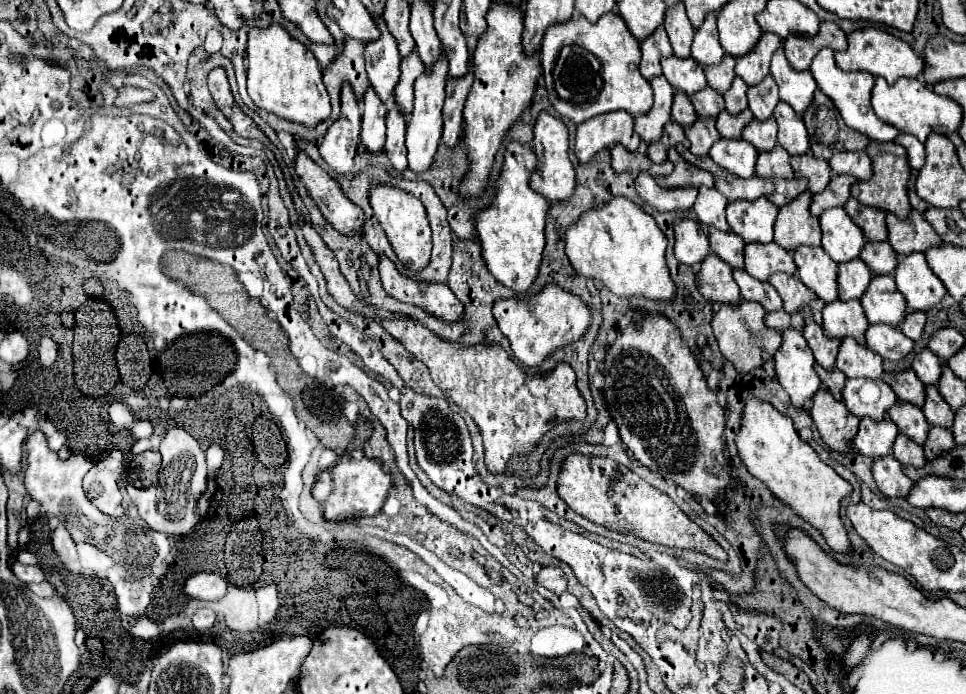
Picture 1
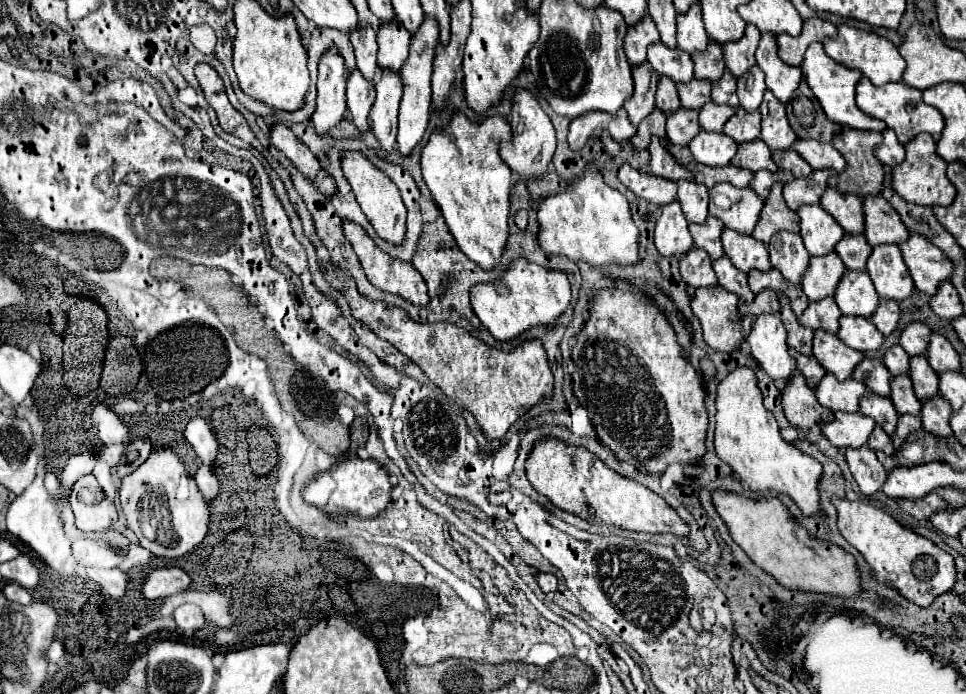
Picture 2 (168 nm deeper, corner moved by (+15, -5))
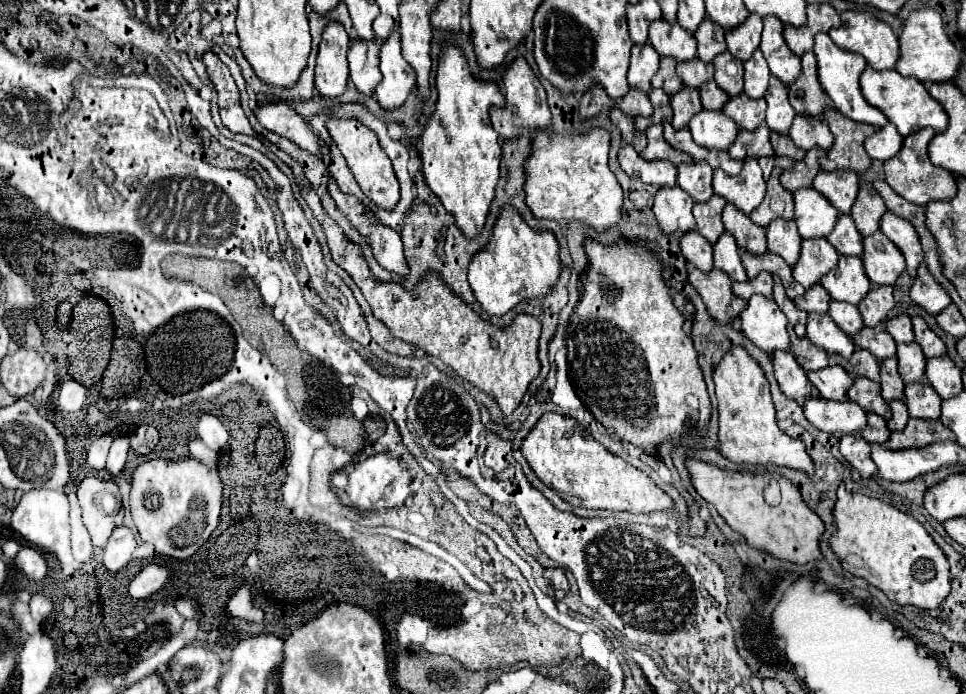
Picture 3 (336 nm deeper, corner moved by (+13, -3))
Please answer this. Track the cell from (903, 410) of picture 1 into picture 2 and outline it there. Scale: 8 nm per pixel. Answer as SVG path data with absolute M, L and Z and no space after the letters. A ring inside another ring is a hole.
M871 393L865 399L861 399L861 413L873 417L875 423L881 425L887 435L895 433L897 421L899 421L899 413L893 407L891 399L881 399L881 395L873 395Z

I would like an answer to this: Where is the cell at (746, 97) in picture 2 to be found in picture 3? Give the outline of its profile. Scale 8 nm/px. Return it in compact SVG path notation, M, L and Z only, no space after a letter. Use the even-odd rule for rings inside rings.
M755 49L751 59L745 61L745 93L749 97L763 97L767 91L769 81L769 67L761 53L761 49Z

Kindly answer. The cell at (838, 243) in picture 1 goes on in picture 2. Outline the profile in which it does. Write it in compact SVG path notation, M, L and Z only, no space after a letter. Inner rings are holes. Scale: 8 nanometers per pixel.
M821 205L801 207L797 215L801 219L801 239L813 257L835 251L835 245L843 239L845 231L841 231L841 225L827 211L823 211Z

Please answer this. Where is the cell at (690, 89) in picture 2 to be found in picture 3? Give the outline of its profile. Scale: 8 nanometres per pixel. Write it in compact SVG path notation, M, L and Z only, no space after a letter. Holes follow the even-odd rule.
M693 57L691 61L677 63L677 73L683 83L687 83L691 87L699 87L703 81L713 79L713 65L703 63L699 57Z

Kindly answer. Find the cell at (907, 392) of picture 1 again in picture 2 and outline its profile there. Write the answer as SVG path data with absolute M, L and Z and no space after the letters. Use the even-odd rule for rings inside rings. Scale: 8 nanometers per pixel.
M865 359L857 371L853 371L853 379L865 383L873 393L881 397L891 397L891 373L883 367L881 361Z

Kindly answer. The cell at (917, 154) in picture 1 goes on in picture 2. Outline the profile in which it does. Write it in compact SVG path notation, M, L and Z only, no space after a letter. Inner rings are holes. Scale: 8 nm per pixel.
M887 129L883 133L883 143L877 147L875 151L877 159L883 163L883 165L889 165L889 167L897 167L899 163L903 163L905 159L905 147L897 141L895 133L891 129Z

